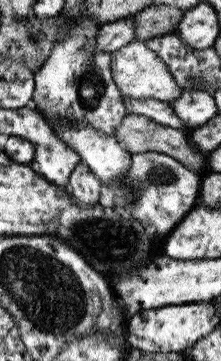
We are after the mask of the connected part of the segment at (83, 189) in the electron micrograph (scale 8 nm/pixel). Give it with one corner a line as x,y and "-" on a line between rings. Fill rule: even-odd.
80,162
70,175
69,189
73,200
85,208
101,198
101,184
89,167

